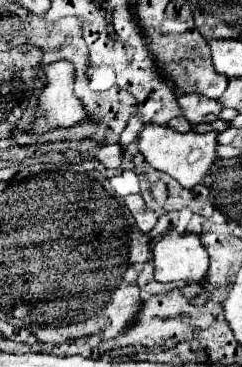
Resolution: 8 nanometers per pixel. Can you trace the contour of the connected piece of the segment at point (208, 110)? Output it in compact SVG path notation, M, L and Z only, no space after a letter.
M179 94L179 104L191 124L215 122L223 110L221 102L209 102L209 98L201 98L201 94Z

